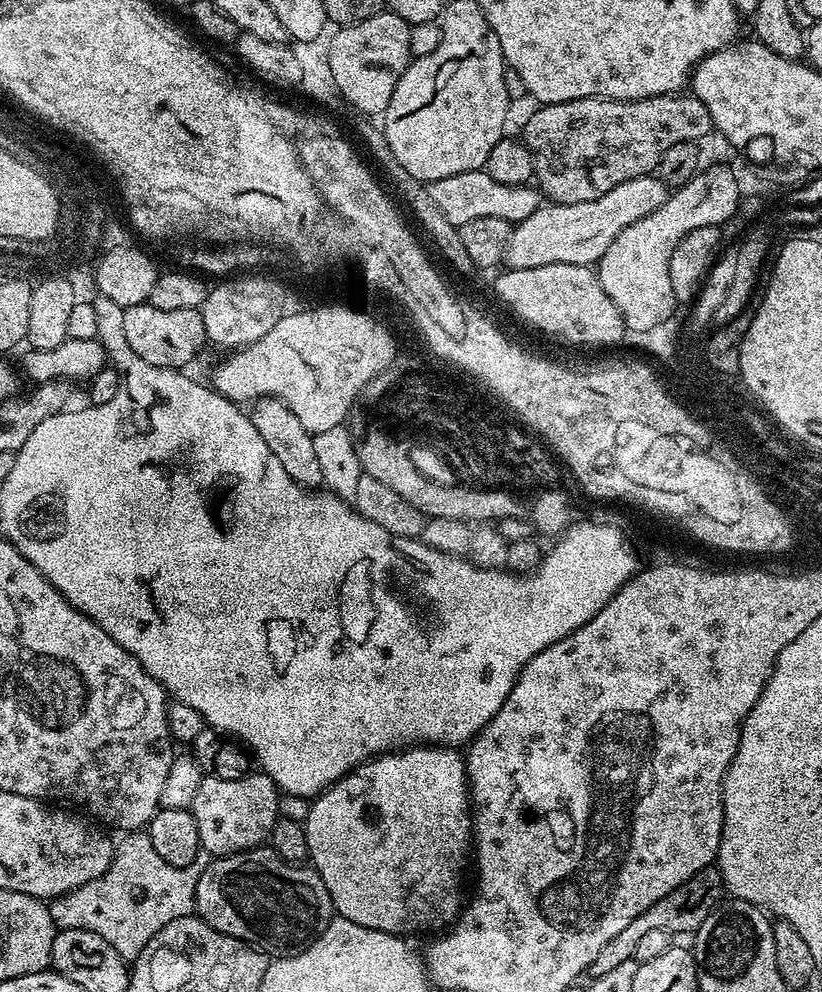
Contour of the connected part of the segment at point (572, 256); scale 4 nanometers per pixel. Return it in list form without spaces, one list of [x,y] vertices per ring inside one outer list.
[[[656,175],[643,176],[642,178],[630,178],[630,182],[622,182],[622,186],[614,186],[602,194],[602,198],[594,198],[594,202],[574,202],[573,204],[553,204],[551,202],[541,203],[530,218],[515,225],[508,239],[508,250],[506,253],[506,264],[508,268],[537,268],[538,266],[550,266],[551,264],[586,264],[595,265],[606,254],[610,242],[630,226],[630,222],[638,222],[638,218],[646,218],[670,195],[670,189]]]

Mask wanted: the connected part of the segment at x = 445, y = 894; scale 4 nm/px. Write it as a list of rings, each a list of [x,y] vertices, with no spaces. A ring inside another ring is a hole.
[[[409,746],[403,750],[393,750],[385,752],[382,756],[373,756],[364,764],[359,764],[354,771],[348,772],[342,779],[337,780],[336,783],[328,785],[319,796],[315,797],[309,803],[309,814],[303,821],[304,829],[306,830],[306,842],[308,843],[308,860],[311,867],[316,869],[316,873],[322,878],[322,882],[326,882],[326,890],[330,890],[330,898],[332,899],[332,906],[336,916],[346,918],[350,922],[358,922],[358,926],[366,926],[370,930],[382,930],[383,932],[394,932],[397,934],[408,934],[404,932],[428,932],[431,928],[440,928],[436,930],[444,930],[449,926],[455,924],[456,917],[462,911],[462,905],[466,900],[466,892],[464,896],[464,867],[469,867],[470,857],[474,852],[474,833],[472,831],[472,805],[470,803],[470,793],[468,790],[468,765],[465,757],[460,756],[455,747],[452,746]]]

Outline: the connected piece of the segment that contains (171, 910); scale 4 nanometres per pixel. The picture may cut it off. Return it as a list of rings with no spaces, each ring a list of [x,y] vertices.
[[[147,831],[125,833],[122,838],[107,871],[66,895],[53,897],[48,909],[57,929],[90,930],[109,942],[126,962],[132,962],[158,930],[193,913],[198,878],[212,860],[201,850],[189,867],[171,866],[151,845]]]

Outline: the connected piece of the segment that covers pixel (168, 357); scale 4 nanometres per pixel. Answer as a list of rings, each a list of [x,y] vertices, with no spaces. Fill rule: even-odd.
[[[147,302],[123,309],[120,320],[120,332],[124,335],[123,343],[138,358],[150,362],[150,366],[163,368],[187,369],[188,363],[206,348],[208,335],[202,322],[199,308],[194,310],[158,310],[158,306]]]

